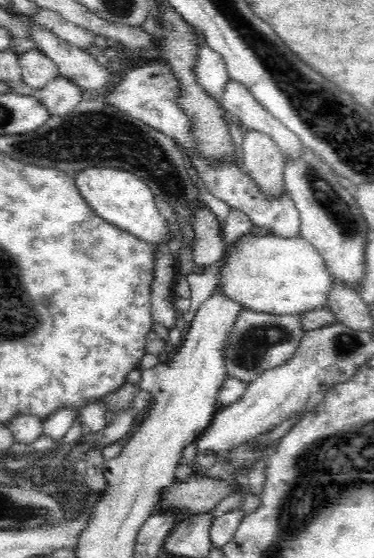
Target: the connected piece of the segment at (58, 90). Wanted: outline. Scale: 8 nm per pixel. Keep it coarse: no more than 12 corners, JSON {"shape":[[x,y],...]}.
{"shape":[[58,76],[35,99],[51,116],[68,115],[82,103],[82,89]]}

